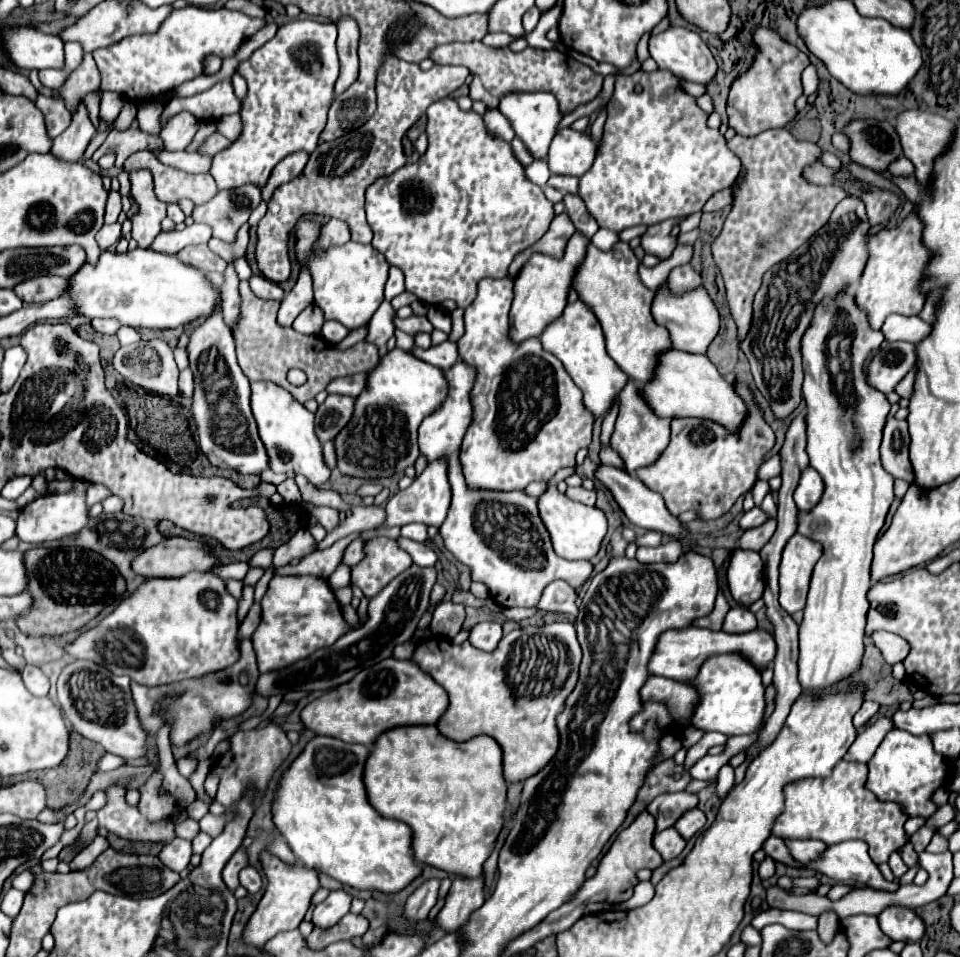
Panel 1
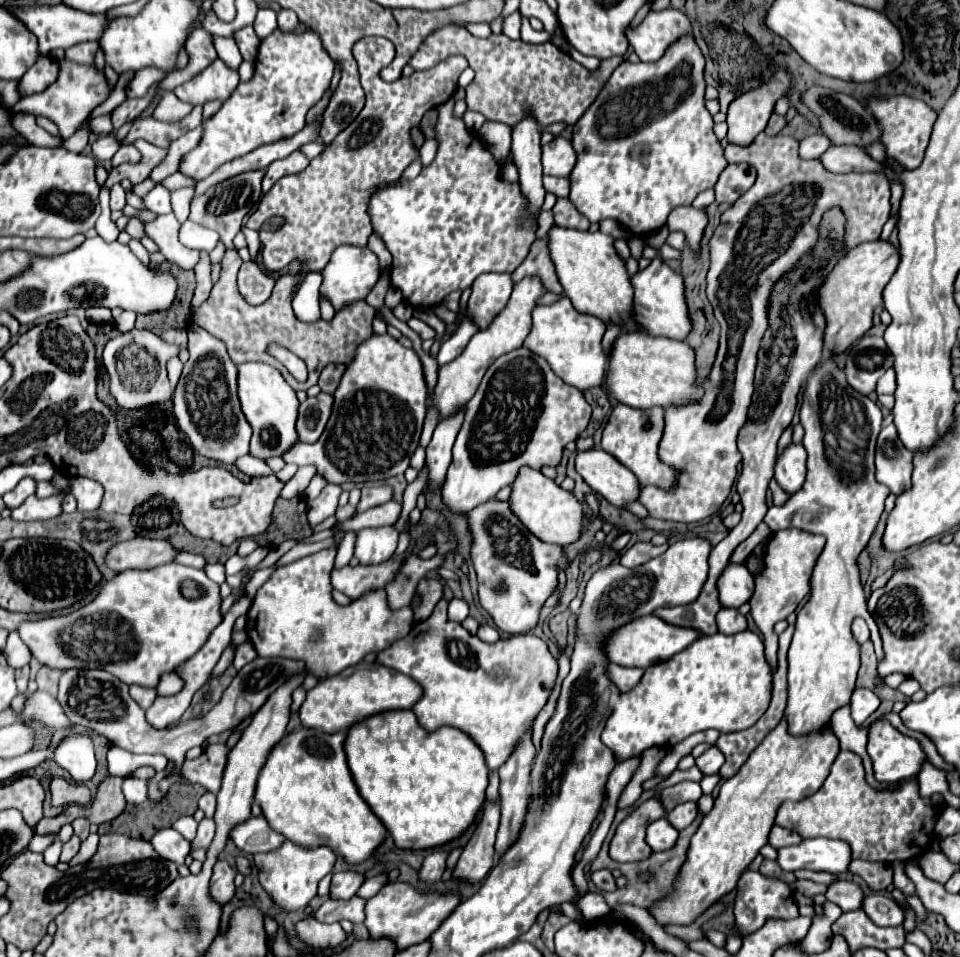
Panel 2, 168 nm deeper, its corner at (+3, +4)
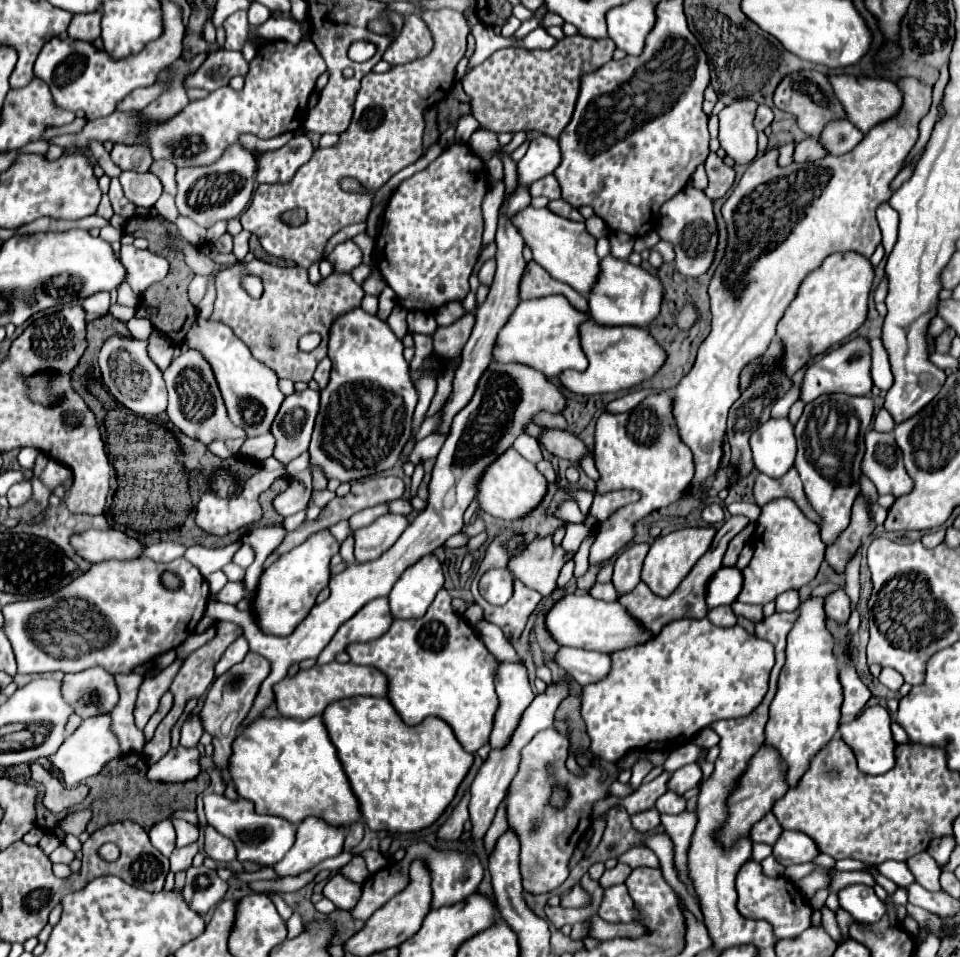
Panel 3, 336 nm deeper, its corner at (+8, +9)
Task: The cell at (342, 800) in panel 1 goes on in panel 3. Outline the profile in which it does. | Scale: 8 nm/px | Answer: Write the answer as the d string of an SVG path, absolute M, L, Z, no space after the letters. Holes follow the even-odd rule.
M322 716L308 720L256 718L232 742L228 776L238 796L254 802L258 814L274 814L292 824L300 824L308 816L324 818L332 826L348 826L360 820L358 800L350 790Z

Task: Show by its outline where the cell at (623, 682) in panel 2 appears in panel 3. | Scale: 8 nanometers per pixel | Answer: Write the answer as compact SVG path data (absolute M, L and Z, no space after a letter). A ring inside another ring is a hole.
M558 648L554 662L564 668L580 686L602 680L610 672L610 656L578 648Z

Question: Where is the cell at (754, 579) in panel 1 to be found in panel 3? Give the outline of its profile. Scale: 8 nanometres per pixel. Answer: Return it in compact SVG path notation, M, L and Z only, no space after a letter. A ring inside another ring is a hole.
M720 568L714 578L708 582L708 592L706 592L706 604L708 608L732 604L740 590L742 590L742 572L738 568Z

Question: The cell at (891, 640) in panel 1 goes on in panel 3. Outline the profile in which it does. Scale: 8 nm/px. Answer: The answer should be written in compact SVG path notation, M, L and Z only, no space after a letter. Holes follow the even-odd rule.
M836 590L836 592L830 592L826 598L824 598L824 610L826 610L826 616L846 624L846 608L850 608L850 598L846 596L844 590Z

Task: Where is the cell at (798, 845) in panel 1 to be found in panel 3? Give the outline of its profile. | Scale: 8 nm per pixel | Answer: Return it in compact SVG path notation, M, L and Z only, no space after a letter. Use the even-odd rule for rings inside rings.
M768 812L760 822L756 822L756 826L750 830L750 840L752 842L764 842L764 844L774 844L776 838L782 834L782 826L778 824L778 820L774 818L772 812Z

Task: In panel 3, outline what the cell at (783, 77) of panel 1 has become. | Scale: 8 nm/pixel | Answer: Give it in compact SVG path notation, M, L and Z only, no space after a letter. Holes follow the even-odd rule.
M732 102L718 114L720 146L738 166L756 158L756 130L752 126L756 108L756 102Z

